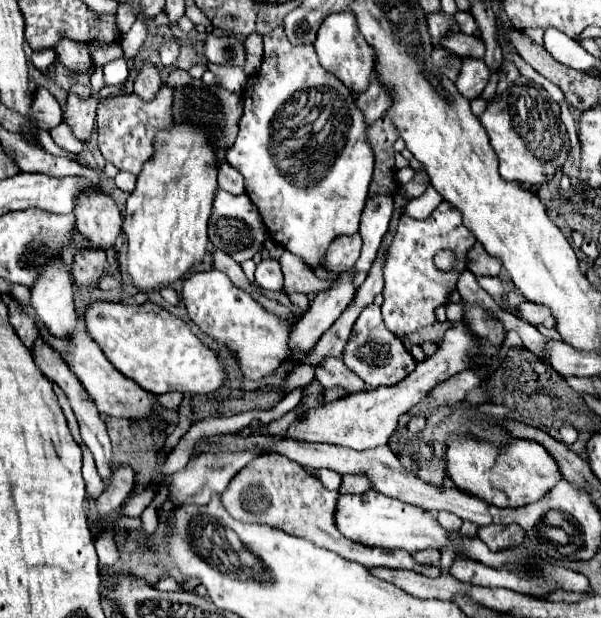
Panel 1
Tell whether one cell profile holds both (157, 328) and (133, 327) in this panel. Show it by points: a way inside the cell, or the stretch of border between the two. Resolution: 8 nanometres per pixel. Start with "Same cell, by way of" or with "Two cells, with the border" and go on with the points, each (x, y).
Same cell, by way of (145, 322)

